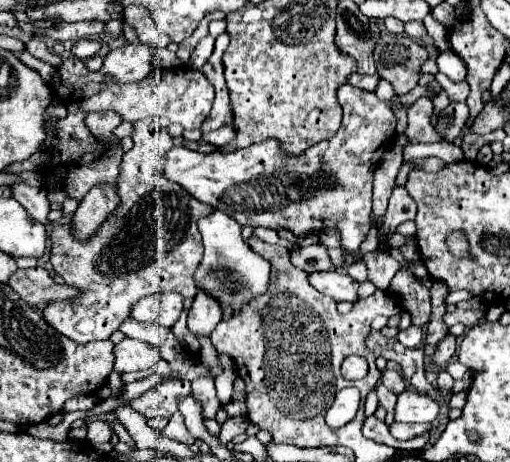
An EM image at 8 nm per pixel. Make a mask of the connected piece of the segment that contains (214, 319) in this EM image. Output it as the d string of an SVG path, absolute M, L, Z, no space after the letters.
M198 291L188 311L188 329L194 335L210 335L212 329L222 321L222 307L206 291Z

